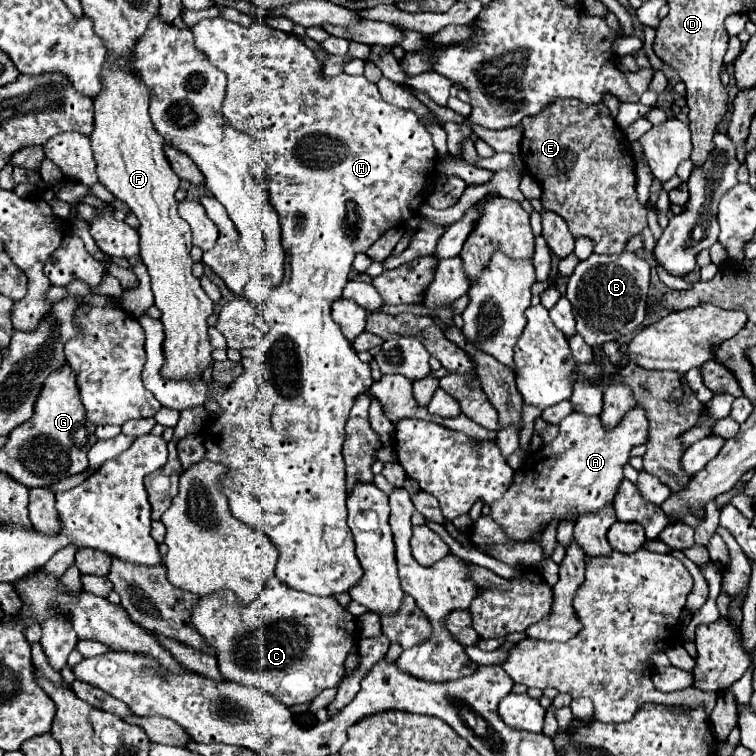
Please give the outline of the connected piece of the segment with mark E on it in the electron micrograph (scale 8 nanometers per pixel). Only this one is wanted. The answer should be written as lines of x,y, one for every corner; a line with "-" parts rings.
556,98
536,116
526,116
522,120
522,128
524,138
520,142
520,158
524,160
526,172
540,182
544,190
540,198
544,208
560,214
574,236
592,238
596,242
594,252
622,252
624,244
646,226
646,208
640,206
636,198
636,166
630,142
612,120
606,104
584,104
578,98

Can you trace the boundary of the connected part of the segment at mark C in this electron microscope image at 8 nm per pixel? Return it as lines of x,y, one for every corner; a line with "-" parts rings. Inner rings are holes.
270,578
264,584
262,594
250,606
236,604
236,596
232,592
216,592
212,596
200,598
194,612
194,624
196,630
202,632
202,636
208,640
208,644
220,652
218,668
226,680
244,686
256,686
286,706
312,702
322,690
338,686
344,678
344,662
356,646
358,638
356,618
334,598
314,596
288,588
276,578

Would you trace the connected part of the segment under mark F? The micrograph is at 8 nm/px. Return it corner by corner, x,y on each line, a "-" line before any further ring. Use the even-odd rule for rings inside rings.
106,66
104,70
104,92
94,98
94,130
88,136
94,152
96,162
96,174
100,178
100,184
104,184
118,200
126,202
132,214
140,220
140,258
148,268
150,280
152,280
152,292
154,292
154,304
162,312
162,324
166,330
164,340
164,356
166,362
162,366
162,374
168,378
196,378
202,376
204,368
212,362
212,346
208,342
208,326
206,318
212,314
214,302
206,296
206,292
200,286
200,280
192,276
192,260
190,260
190,248
192,248
192,232
186,220
178,214
178,200
174,198
174,192
180,186
180,178
172,170
166,154
164,154
164,138
154,130
150,116
148,116
148,100
150,92
140,84
140,78
134,72
122,72
114,66

